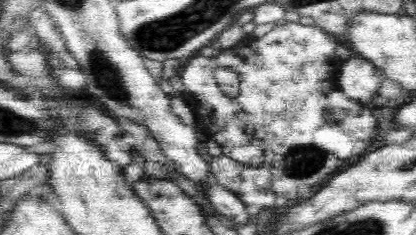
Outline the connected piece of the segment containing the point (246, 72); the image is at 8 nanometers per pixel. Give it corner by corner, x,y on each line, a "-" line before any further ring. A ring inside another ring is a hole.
286,22
284,24
275,25
271,31
267,32
266,34
264,34
263,36
259,38
256,38
255,41
250,41
248,45
246,45
246,43
244,43
244,45
236,44
236,47
234,46
234,49
233,47
229,49
225,49
223,50
223,52
219,52
217,56
214,56
212,58
207,58
204,56
197,56
197,55
194,57
191,57
189,60
185,61
184,65
182,66
182,69
179,71
179,74
181,76
182,83
184,84
184,87
185,87
183,97
184,99
186,99
186,101
189,103
189,105
192,107
195,113
195,117
196,117
195,126
197,126
197,129
199,129
199,131
201,131
204,135
207,135
208,139
212,139
212,141
216,141
216,143
218,143
218,146
222,148
222,152
224,156
228,156
230,157
230,159
237,160
240,163
244,163
244,164
257,163
258,161
262,159
262,154
264,151
270,150
274,152
275,159
273,161
273,168
274,168
273,169
273,182
271,183
271,185
272,185
272,192
274,192
274,194
276,194
276,196
278,197
282,197
282,198
296,197
296,193
298,193
298,187
302,187
302,185
308,185
308,187
312,187
312,185
318,185
318,183
324,184
324,181
326,181
326,179
330,179
330,177
332,177
332,175
334,175
334,173
338,171
338,167
336,167
336,165
342,165
342,167
344,167
344,165
346,165
348,161
354,161
356,157
360,157
360,155
356,155
356,153
362,153
362,151
364,151
364,149
366,149
366,147
370,145
370,141
372,141
372,139
376,137
376,133
378,133
378,123
376,123
376,117
372,114
372,112
370,112
369,106
366,109
364,109
364,106
358,105
358,102
354,101
353,99
350,99
337,86
337,75
339,74
340,68
342,67
342,61
336,56
336,49
338,49
338,43
336,43
336,41
334,40
334,37
330,35
330,33
324,31
322,28
318,26
312,26
312,25
303,25
303,24
300,24
300,22
-
217,67
228,67
232,69
232,71
235,71
236,74
238,74
238,79
240,82
240,91
238,91
238,97
234,97
234,99
230,99
219,88
219,86
216,83
215,77
213,76
213,69
216,69

